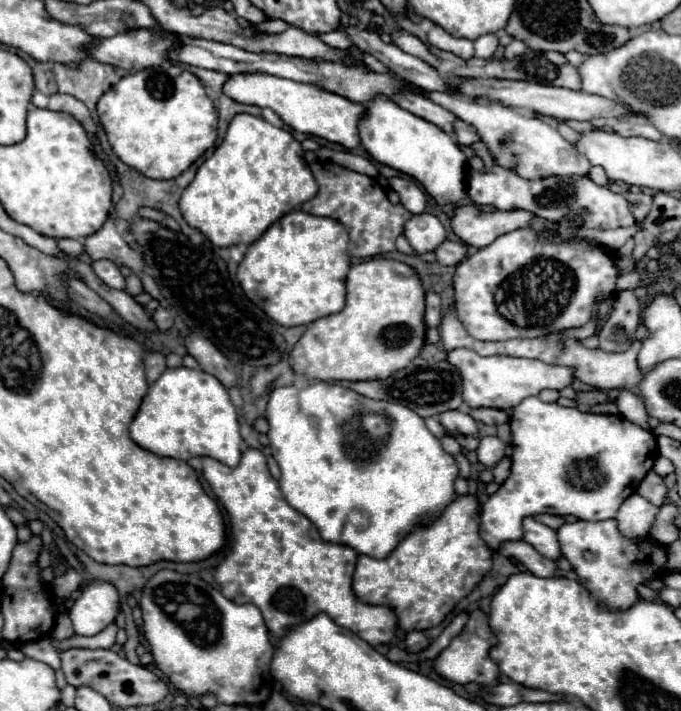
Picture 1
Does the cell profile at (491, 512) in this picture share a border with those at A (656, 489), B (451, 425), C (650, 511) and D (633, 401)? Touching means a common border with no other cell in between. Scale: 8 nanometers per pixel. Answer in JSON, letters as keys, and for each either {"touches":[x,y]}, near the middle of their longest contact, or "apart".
{"A":{"touches":[642,479]},"B":"apart","C":{"touches":[622,502]},"D":{"touches":[633,422]}}

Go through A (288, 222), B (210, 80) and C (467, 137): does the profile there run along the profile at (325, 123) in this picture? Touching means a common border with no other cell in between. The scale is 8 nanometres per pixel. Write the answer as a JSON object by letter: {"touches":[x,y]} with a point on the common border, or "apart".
{"A":"apart","B":{"touches":[224,83]},"C":"apart"}

